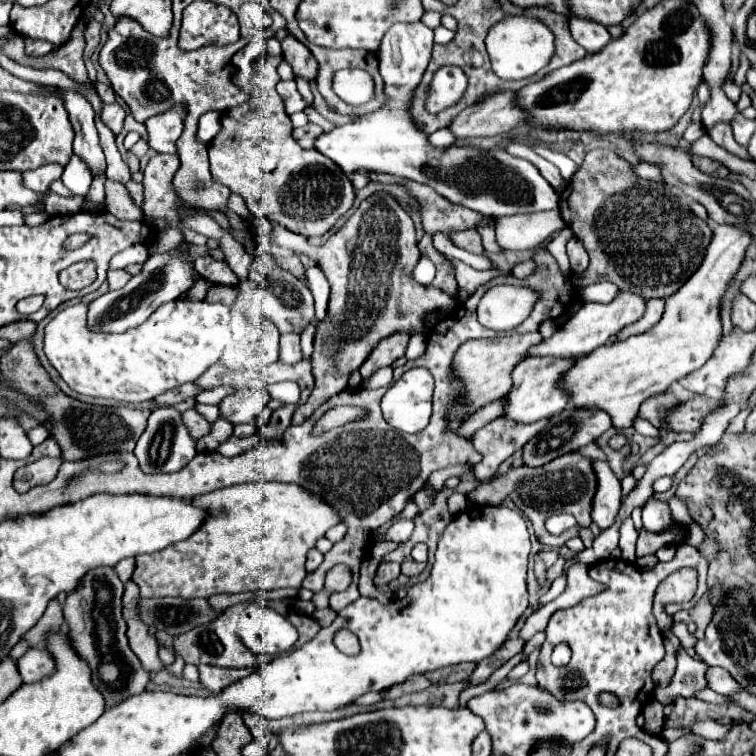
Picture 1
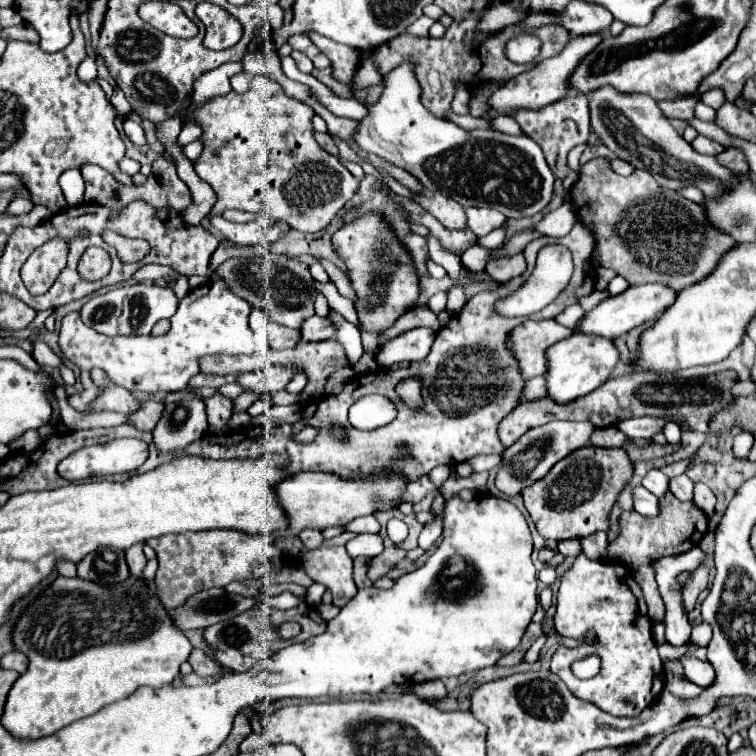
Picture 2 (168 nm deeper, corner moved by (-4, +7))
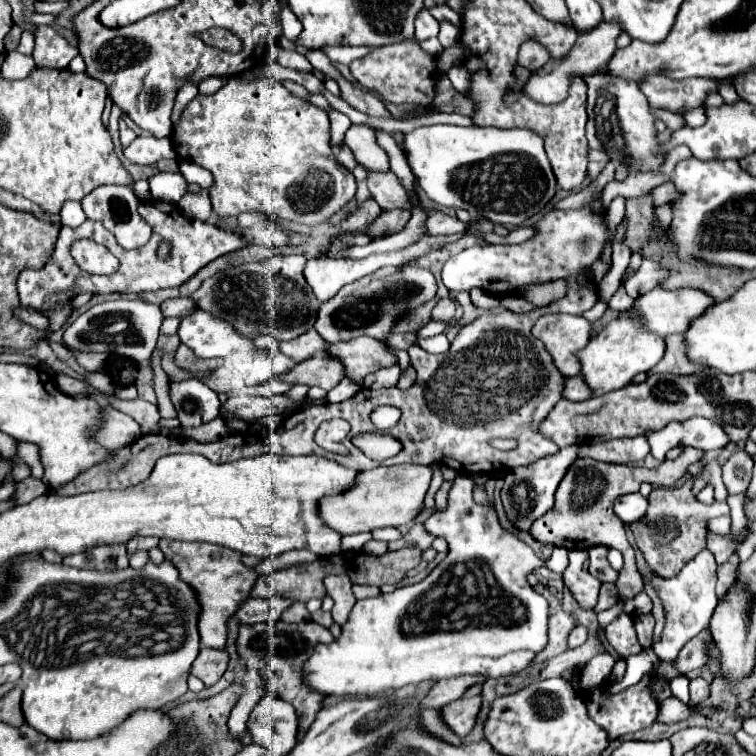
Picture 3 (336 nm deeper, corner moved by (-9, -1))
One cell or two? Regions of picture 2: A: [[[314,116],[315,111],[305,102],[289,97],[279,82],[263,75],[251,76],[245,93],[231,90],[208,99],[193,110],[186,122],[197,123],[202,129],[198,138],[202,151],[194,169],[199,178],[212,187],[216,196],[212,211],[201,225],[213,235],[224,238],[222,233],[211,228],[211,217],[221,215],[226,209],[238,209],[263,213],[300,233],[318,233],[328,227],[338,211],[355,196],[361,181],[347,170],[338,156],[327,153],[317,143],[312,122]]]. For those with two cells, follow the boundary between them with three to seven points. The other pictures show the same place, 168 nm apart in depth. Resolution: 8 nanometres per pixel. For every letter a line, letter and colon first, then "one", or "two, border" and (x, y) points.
A: one

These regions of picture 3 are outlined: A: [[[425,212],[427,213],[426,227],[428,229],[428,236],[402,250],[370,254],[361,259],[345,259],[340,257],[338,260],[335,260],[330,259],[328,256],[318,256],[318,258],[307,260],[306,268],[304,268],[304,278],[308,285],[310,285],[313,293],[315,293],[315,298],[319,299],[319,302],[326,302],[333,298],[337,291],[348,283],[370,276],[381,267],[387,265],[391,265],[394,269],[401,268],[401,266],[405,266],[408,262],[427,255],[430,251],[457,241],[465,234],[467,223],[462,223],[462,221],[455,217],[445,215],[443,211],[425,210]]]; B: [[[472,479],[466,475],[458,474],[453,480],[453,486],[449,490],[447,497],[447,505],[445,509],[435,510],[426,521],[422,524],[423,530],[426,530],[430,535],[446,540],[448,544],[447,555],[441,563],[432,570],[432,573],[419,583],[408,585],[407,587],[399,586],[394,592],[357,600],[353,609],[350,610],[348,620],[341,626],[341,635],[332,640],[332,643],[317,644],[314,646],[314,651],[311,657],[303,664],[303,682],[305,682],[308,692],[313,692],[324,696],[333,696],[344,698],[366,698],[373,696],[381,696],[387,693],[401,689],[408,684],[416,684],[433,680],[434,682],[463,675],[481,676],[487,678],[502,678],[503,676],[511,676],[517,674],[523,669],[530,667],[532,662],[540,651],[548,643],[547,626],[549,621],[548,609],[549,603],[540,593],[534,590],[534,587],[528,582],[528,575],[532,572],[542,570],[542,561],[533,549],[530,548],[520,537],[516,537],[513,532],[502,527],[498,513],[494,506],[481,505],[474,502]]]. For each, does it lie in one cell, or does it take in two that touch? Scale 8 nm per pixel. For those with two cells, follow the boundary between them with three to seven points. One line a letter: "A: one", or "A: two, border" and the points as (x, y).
A: two, border (461, 235), (456, 233), (428, 236)
B: one

